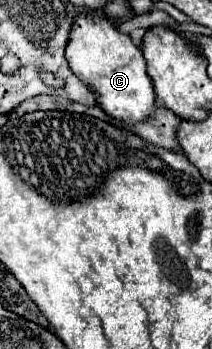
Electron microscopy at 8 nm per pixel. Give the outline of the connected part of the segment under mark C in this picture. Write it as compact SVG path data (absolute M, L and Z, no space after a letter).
M78 17L70 31L66 45L66 59L72 73L88 85L102 111L126 127L148 121L154 117L156 95L152 79L146 71L146 59L142 51L132 43L128 35L116 31L114 23L106 17Z

